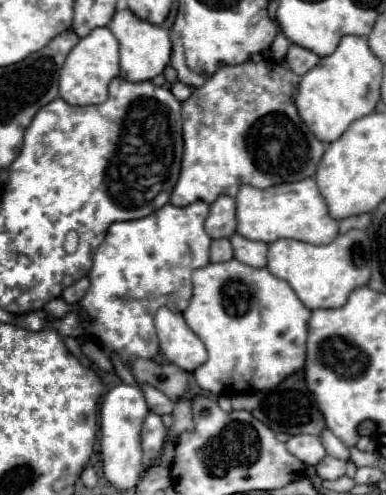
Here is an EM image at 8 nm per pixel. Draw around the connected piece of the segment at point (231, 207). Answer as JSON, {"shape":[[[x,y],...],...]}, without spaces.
{"shape":[[[218,196],[210,204],[204,228],[212,238],[230,238],[236,232],[236,202],[232,196]]]}

